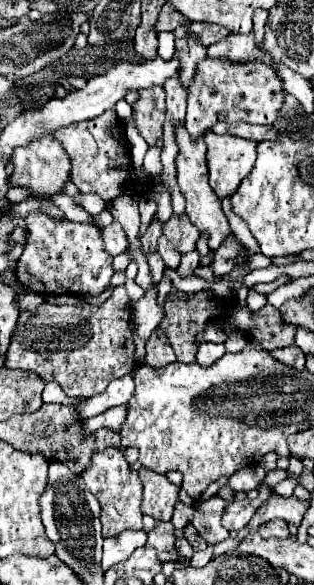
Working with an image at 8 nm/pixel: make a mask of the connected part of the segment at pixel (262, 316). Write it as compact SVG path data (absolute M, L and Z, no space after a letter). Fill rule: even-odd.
M266 303L260 311L252 313L252 329L250 329L250 339L258 341L262 349L274 351L280 347L288 347L294 343L296 329L294 325L284 323L280 311Z

